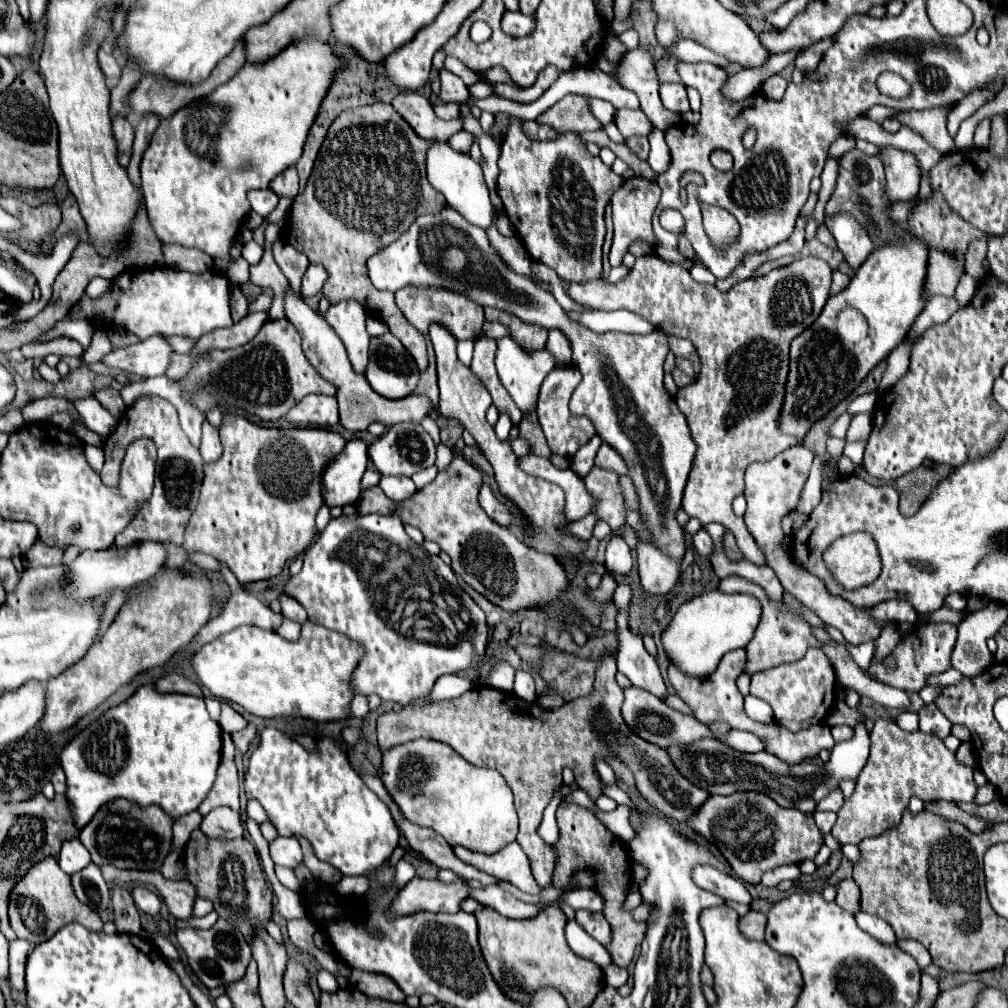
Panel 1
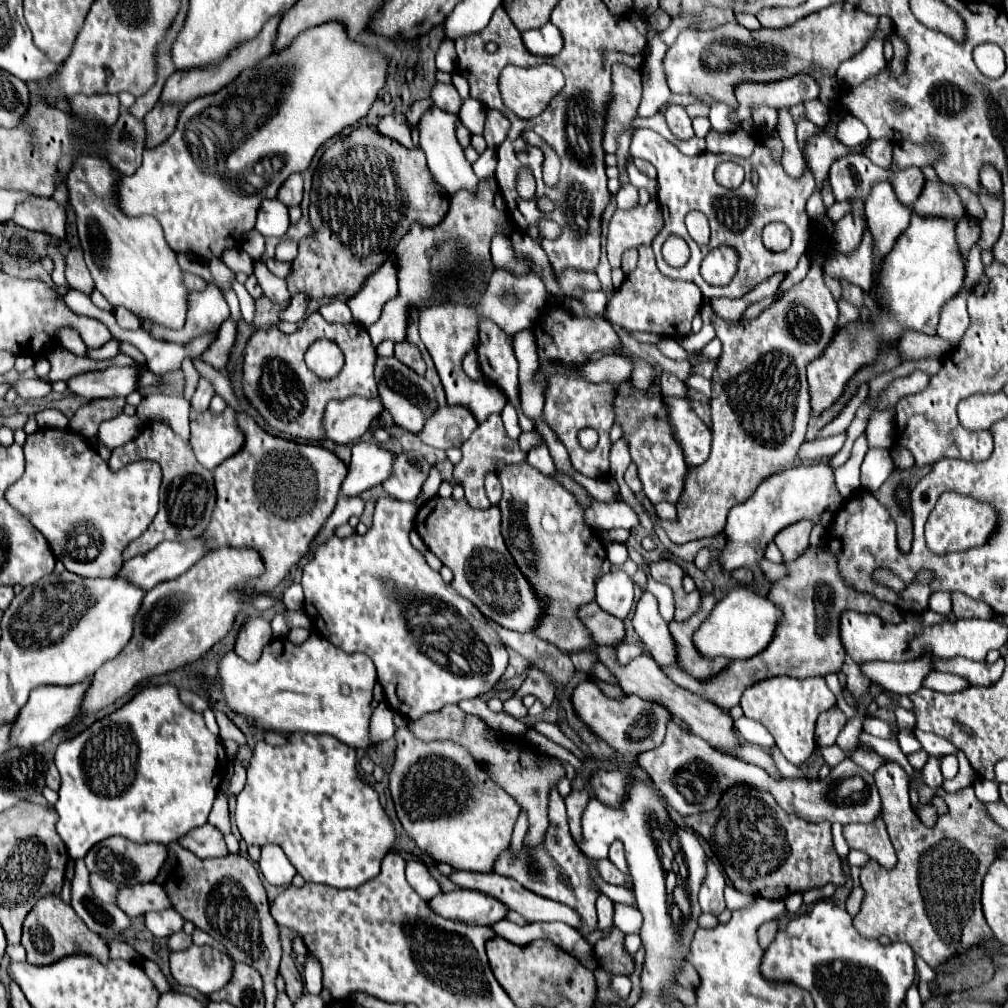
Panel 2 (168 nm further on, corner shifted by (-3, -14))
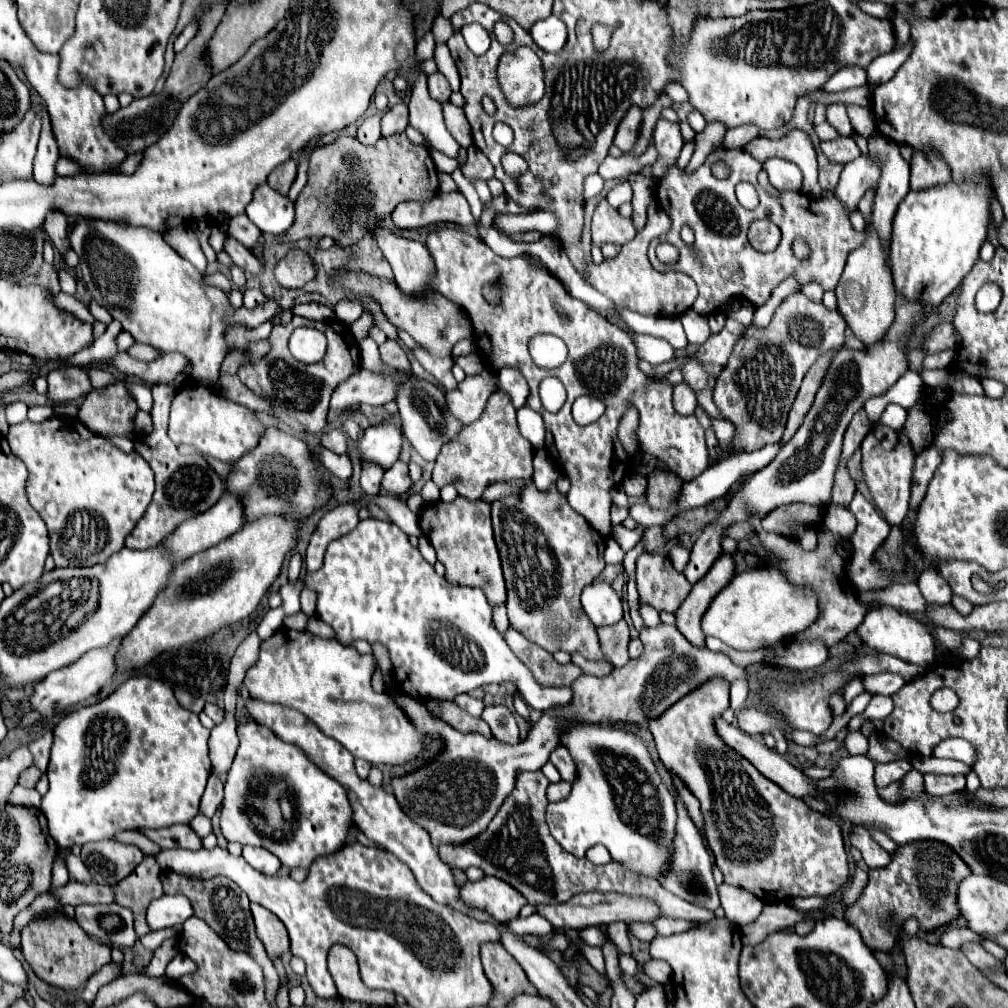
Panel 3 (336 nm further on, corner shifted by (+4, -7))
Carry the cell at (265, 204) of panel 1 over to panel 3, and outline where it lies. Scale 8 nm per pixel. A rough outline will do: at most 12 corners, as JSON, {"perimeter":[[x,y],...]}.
{"perimeter":[[262,184],[246,216],[264,234],[294,224],[294,204]]}

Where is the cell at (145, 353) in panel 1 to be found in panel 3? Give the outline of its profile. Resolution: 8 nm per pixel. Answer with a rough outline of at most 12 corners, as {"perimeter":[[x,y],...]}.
{"perimeter":[[88,366],[50,370],[48,398],[70,402],[92,390]]}

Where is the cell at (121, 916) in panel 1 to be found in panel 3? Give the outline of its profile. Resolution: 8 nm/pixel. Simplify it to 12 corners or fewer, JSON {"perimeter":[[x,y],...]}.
{"perimeter":[[68,854],[70,878],[92,882],[88,868],[84,868],[82,860],[74,854]]}

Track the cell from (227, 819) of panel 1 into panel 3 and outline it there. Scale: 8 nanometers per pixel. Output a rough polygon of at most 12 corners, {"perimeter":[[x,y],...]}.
{"perimeter":[[188,824],[142,830],[162,848],[196,850],[200,836]]}

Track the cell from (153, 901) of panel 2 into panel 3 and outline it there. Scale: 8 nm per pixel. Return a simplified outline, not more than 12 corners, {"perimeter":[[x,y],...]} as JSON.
{"perimeter":[[70,880],[58,888],[64,904],[114,902],[112,886],[80,884]]}

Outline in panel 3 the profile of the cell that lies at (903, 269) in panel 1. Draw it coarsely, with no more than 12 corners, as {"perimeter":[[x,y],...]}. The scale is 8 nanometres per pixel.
{"perimeter":[[990,186],[908,192],[894,288],[936,308],[986,240]]}

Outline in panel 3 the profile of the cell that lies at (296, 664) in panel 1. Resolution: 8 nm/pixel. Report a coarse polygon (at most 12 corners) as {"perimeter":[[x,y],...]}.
{"perimeter":[[298,630],[260,644],[244,686],[370,764],[428,742],[372,690],[374,658]]}

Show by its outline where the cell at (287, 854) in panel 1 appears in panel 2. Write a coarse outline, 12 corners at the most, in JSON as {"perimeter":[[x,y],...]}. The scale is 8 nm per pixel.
{"perimeter":[[261,847],[259,869],[271,885],[291,885],[297,873],[283,849]]}

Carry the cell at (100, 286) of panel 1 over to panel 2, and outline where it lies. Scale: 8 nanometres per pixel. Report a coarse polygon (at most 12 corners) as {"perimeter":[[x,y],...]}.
{"perimeter":[[71,329],[59,333],[59,345],[87,357],[87,347]]}

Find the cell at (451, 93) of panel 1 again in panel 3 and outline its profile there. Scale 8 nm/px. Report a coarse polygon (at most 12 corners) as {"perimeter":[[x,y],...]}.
{"perimeter":[[440,72],[428,76],[428,90],[442,104],[452,88]]}

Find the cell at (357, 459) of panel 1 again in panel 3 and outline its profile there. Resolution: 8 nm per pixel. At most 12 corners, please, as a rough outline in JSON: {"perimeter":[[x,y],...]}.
{"perimeter":[[392,422],[364,430],[362,462],[388,470],[400,456],[402,430]]}

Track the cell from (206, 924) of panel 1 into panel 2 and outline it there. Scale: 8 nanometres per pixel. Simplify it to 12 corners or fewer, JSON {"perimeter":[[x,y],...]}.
{"perimeter":[[183,931],[171,935],[167,949],[183,951],[191,947],[191,935]]}

